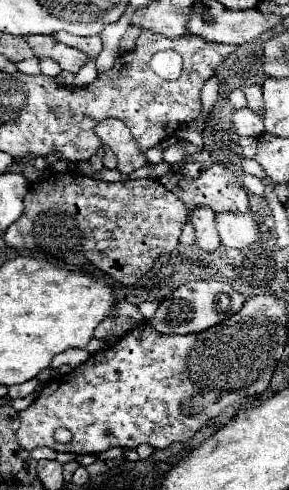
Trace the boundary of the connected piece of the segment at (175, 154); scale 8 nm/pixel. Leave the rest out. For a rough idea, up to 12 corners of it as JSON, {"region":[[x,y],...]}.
{"region":[[191,142],[171,144],[163,160],[167,164],[183,162],[201,148]]}

